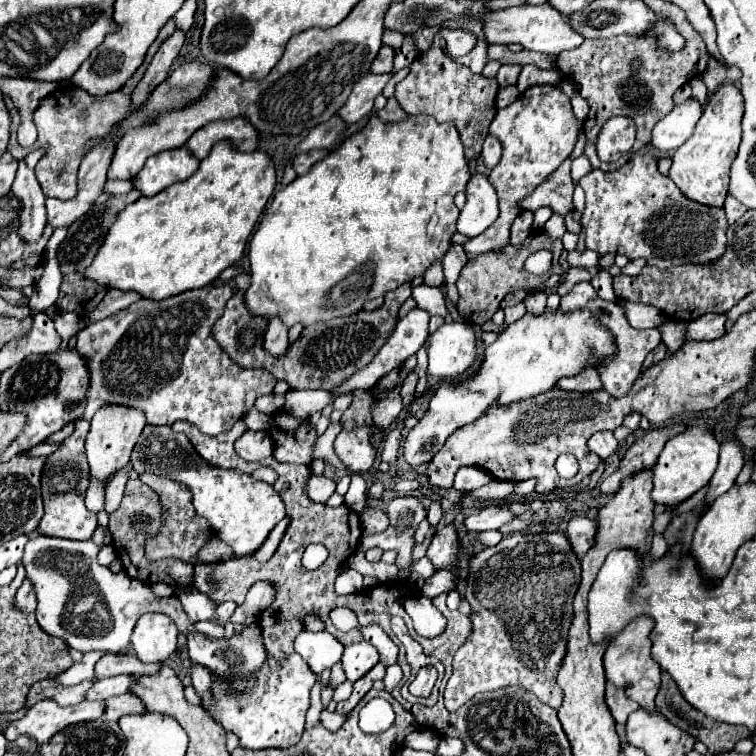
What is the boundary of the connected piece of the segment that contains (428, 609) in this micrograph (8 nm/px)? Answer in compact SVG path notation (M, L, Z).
M414 596L406 600L406 612L410 614L414 622L414 630L420 636L434 638L434 636L440 636L446 628L446 618L426 596Z

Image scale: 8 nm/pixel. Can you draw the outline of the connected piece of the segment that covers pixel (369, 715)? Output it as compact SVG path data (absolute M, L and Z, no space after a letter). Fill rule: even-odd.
M372 698L360 710L360 728L366 734L380 734L388 730L394 722L394 710L384 698Z

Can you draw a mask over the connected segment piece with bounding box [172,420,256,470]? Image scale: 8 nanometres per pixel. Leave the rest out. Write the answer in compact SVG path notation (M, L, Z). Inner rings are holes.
M178 420L176 424L172 424L172 430L174 432L184 432L188 436L188 440L192 442L192 446L196 448L196 452L210 464L214 466L220 466L220 468L238 468L238 470L254 470L256 466L252 466L252 462L246 462L242 458L236 456L234 452L234 442L236 438L240 438L248 428L246 424L240 420L234 424L234 428L230 432L224 432L224 434L218 434L218 436L206 436L198 430L192 432L192 424L184 422L184 420Z

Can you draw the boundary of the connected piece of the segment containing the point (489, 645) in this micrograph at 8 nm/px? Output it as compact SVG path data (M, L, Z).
M562 532L504 536L496 546L486 548L470 560L466 600L472 606L472 636L454 656L454 672L444 690L444 706L452 712L478 692L506 686L522 686L534 692L544 704L560 708L562 688L556 684L560 664L566 656L568 630L572 624L572 600L580 584L580 562Z

